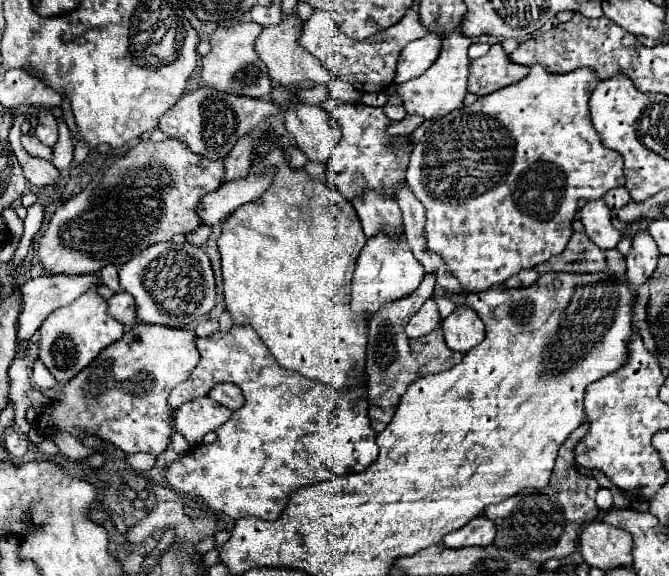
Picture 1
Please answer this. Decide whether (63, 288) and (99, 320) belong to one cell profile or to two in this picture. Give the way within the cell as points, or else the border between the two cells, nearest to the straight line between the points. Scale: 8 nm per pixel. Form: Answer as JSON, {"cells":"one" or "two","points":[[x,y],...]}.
{"cells":"two","points":[[39,330],[44,320],[56,308],[67,306],[92,288],[98,289]]}

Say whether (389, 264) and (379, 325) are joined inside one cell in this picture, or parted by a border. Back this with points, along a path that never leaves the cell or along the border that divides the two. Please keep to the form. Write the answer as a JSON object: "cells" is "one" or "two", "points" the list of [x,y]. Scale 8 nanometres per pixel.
{"cells":"two","points":[[367,321],[370,321],[383,307],[394,302],[394,300],[404,299],[406,296],[412,295],[412,292],[415,292],[420,287],[425,274]]}

